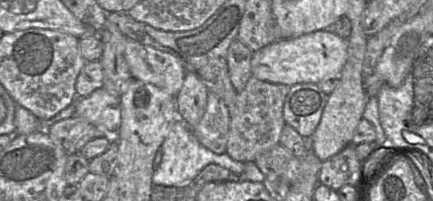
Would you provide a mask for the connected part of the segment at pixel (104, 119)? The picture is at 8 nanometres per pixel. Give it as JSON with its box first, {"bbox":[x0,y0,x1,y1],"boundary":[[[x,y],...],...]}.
{"bbox":[73,88,121,132],"boundary":[[[104,88],[97,89],[86,97],[76,99],[73,116],[80,116],[105,132],[117,132],[121,124],[120,97],[109,93]]]}

